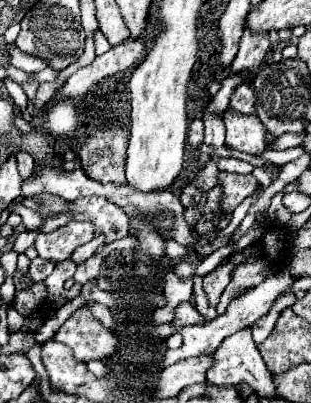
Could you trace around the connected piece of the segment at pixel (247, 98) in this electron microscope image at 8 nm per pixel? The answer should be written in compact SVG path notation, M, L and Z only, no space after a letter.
M242 83L234 89L230 97L230 109L242 113L242 115L252 115L254 113L254 91L248 83Z

